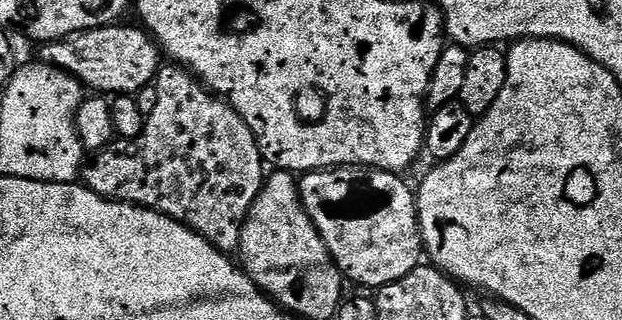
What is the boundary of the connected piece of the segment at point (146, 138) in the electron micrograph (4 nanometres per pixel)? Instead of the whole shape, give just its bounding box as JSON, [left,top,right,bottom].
[82,66,266,254]

